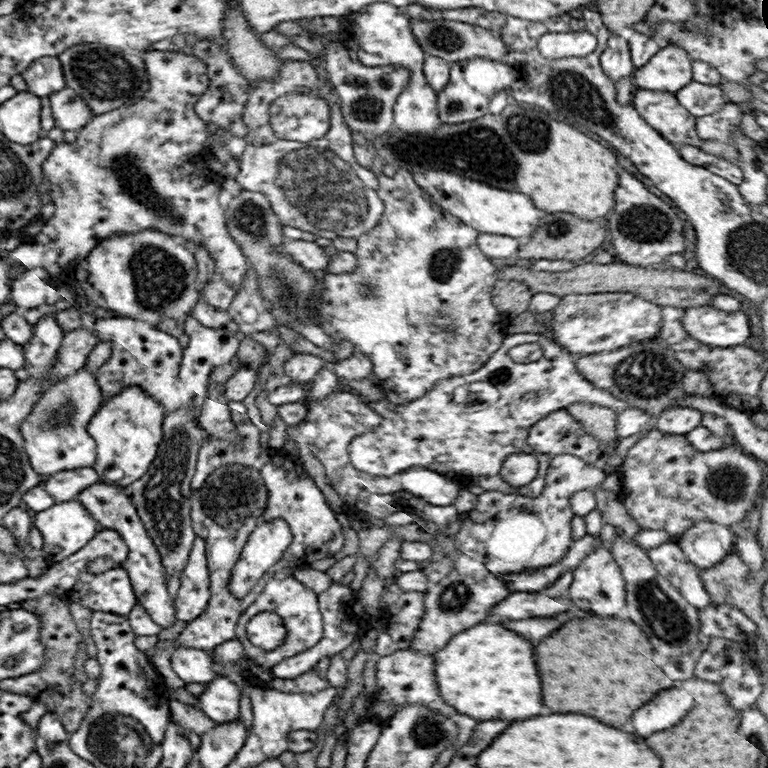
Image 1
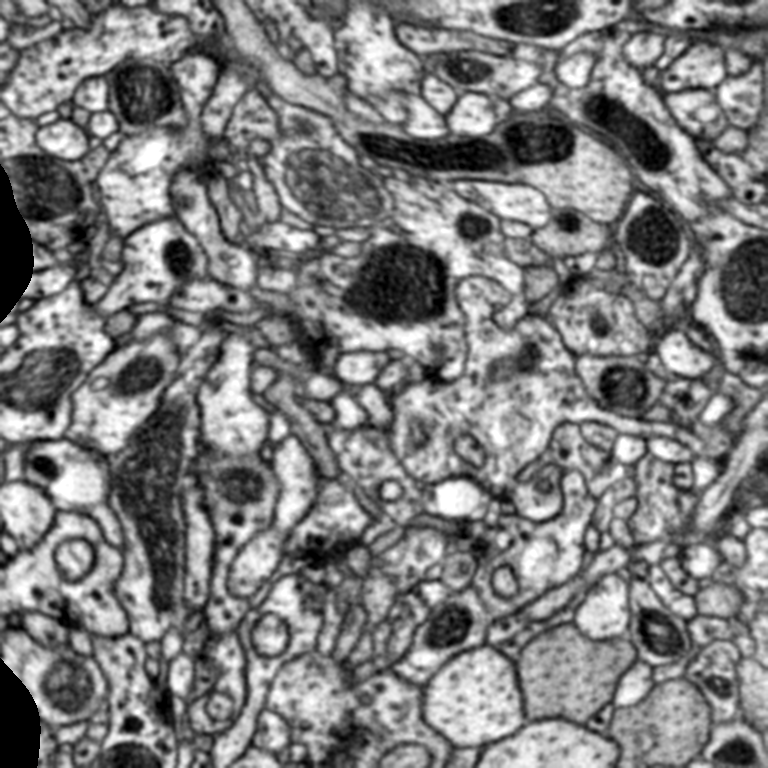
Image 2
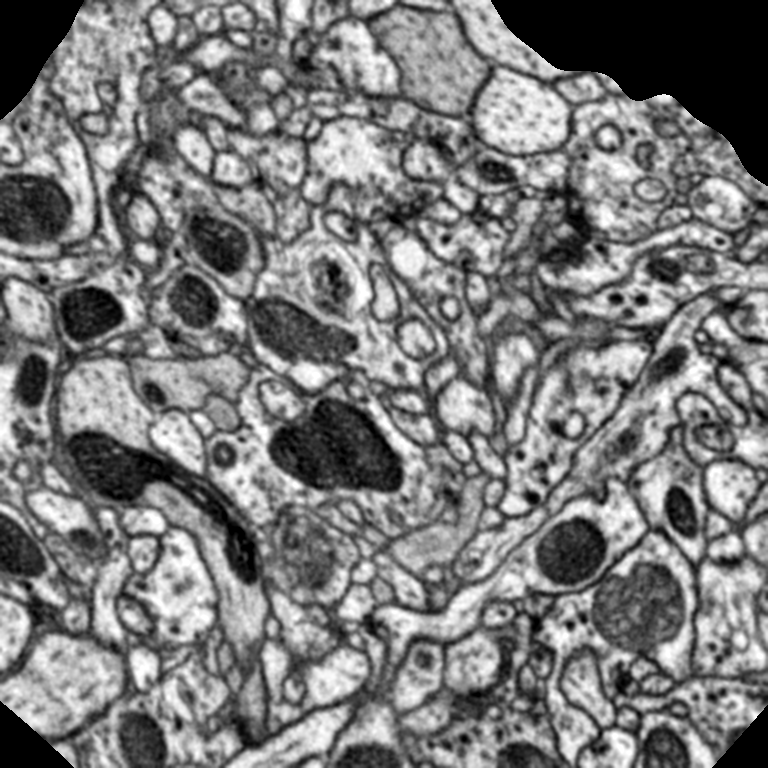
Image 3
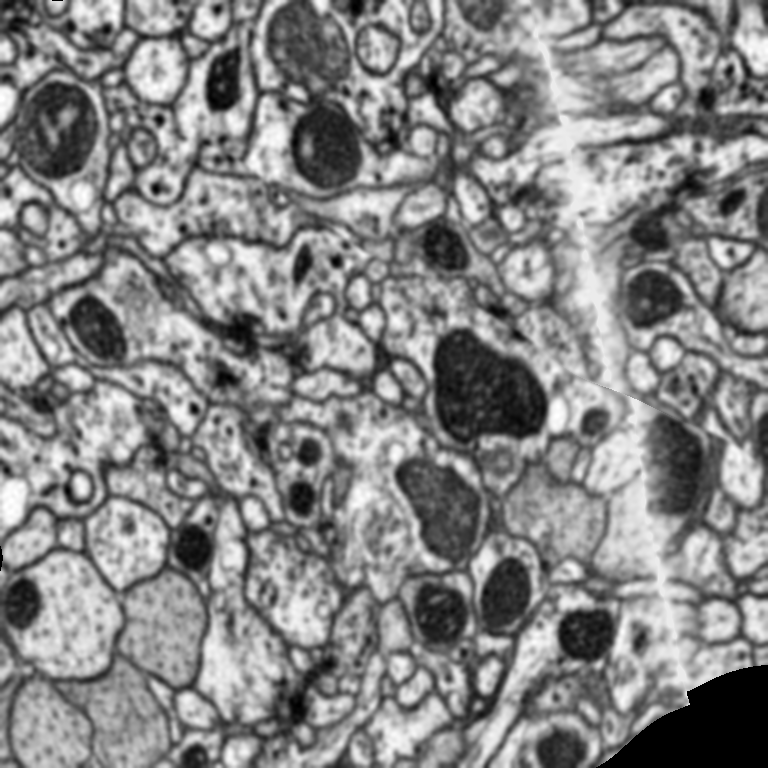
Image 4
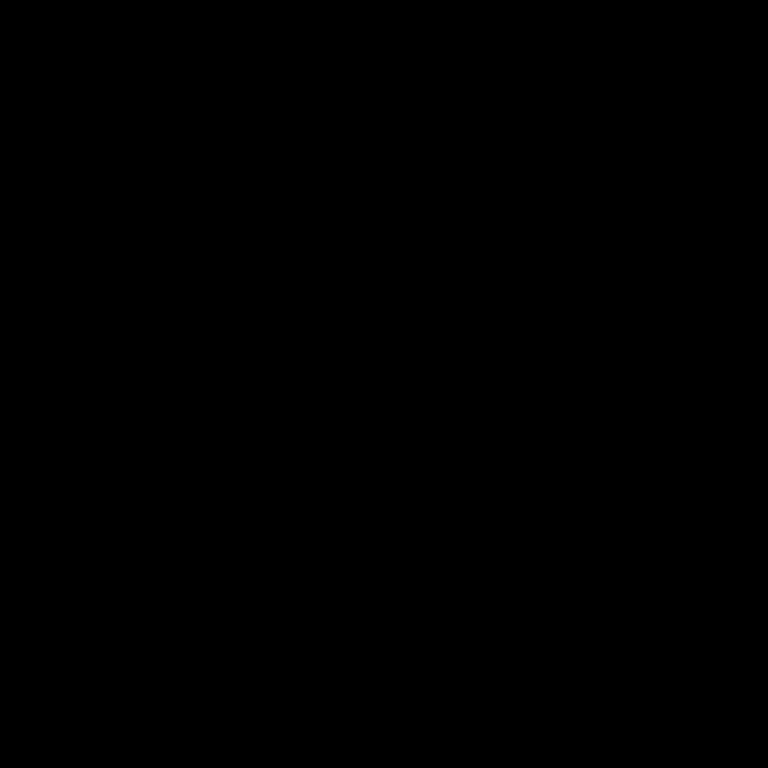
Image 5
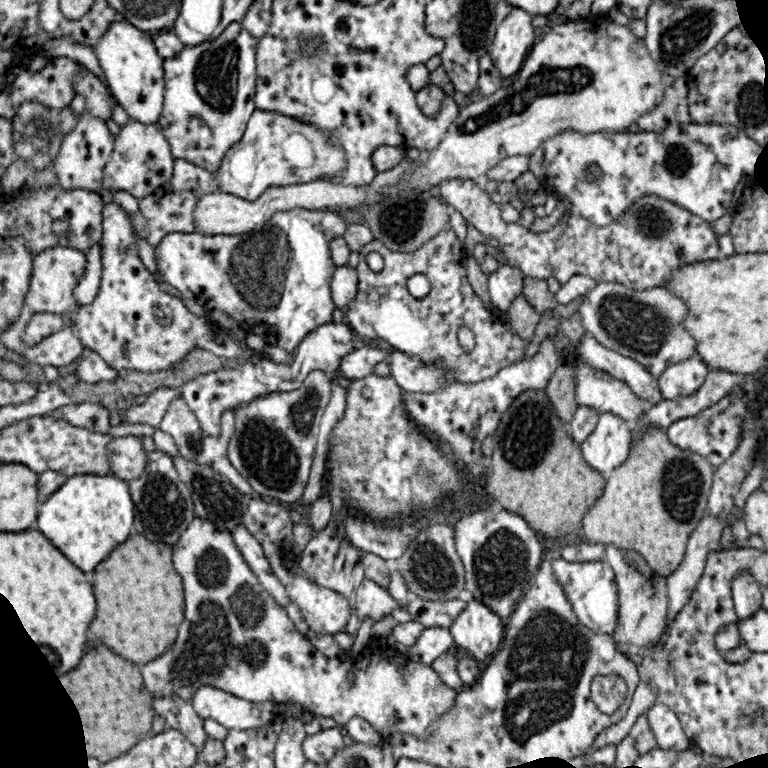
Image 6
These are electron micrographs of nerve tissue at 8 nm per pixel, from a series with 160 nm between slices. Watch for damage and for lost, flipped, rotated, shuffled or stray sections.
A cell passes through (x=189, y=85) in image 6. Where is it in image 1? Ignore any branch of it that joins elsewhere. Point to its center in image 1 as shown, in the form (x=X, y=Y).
(x=111, y=509)

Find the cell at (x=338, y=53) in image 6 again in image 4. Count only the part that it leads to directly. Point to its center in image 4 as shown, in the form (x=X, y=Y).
(x=303, y=44)

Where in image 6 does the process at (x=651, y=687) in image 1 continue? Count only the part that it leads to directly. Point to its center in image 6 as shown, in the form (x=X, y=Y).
(x=139, y=602)

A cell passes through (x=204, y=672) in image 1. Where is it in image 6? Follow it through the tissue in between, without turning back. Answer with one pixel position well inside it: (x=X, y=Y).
(x=38, y=137)

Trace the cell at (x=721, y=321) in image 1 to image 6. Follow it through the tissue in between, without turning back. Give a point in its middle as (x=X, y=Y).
(x=478, y=629)

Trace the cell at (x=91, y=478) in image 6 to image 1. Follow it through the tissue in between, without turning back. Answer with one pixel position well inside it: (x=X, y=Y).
(x=486, y=674)

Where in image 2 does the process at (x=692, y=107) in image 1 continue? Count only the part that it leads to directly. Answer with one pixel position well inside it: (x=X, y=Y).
(x=740, y=98)

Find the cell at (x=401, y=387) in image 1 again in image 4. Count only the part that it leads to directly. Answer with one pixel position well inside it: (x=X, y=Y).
(x=482, y=387)

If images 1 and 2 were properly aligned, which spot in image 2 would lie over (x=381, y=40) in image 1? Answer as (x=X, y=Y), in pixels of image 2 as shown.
(x=374, y=55)

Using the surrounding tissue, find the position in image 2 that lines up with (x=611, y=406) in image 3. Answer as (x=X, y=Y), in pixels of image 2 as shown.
(x=184, y=512)

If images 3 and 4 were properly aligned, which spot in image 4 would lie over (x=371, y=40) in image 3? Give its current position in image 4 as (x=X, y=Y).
(x=208, y=680)

